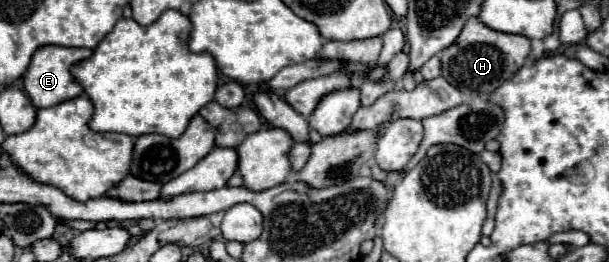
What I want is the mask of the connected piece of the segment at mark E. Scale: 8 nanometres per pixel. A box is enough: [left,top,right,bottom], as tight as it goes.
[24,45,92,109]

